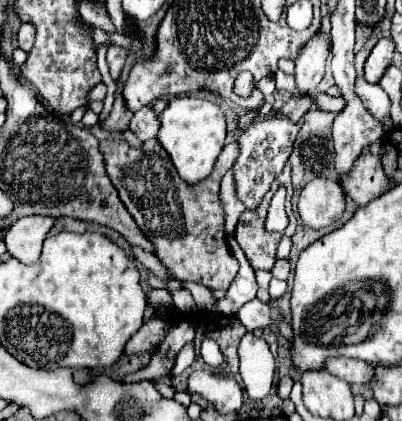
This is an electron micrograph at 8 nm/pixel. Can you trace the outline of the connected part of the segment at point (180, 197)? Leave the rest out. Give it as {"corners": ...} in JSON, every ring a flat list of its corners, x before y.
{"corners":[[107,139,101,141,99,149,105,157,107,173,119,191,119,199,143,235,153,243,163,265,175,273,179,281,193,281,211,289,229,289,239,271,239,261,233,257,227,245,219,183,239,157,239,145,225,145,211,175,203,179,203,183,195,185,187,185,183,179,179,179,169,155,165,155,165,149,157,139,149,139,141,149,135,149,119,139]]}

